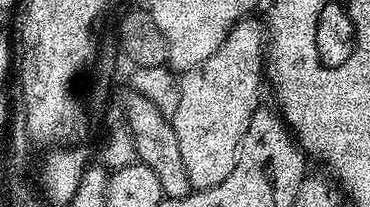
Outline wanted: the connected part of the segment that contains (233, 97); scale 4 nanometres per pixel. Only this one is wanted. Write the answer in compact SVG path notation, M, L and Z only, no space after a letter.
M245 17L240 22L232 26L232 32L228 34L222 41L220 48L213 53L210 57L206 57L206 61L202 61L196 67L191 67L188 71L183 72L179 76L179 88L180 96L178 97L177 108L171 111L170 120L173 127L174 135L177 137L179 152L182 155L182 164L186 169L186 176L189 178L189 185L192 189L197 191L210 190L226 180L229 176L230 171L234 169L235 155L238 153L239 142L242 137L247 133L247 127L250 125L252 120L252 113L257 107L261 106L262 99L260 99L260 83L262 87L262 75L261 72L266 67L266 31L260 23L256 20L256 17Z

